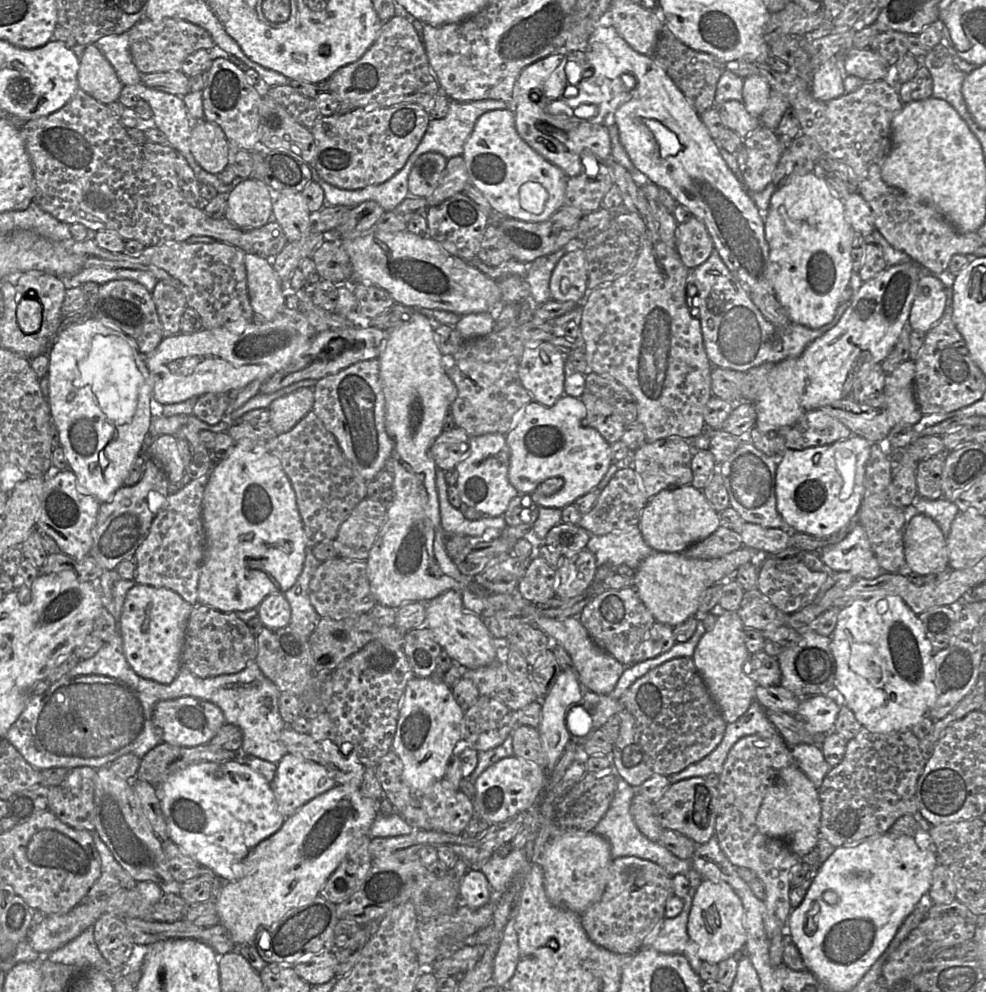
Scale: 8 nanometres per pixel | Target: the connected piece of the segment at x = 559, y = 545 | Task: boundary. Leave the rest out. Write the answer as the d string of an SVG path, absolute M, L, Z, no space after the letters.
M560 522L548 531L544 543L566 556L585 548L590 537L591 534L579 525Z

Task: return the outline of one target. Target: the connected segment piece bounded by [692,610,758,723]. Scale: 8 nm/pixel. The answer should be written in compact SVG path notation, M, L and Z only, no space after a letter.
M724 611L717 617L716 624L711 631L706 631L701 637L693 655L695 666L703 678L707 689L720 710L726 723L739 719L755 701L755 690L758 684L744 672L744 663L750 655L745 646L745 626L736 611Z

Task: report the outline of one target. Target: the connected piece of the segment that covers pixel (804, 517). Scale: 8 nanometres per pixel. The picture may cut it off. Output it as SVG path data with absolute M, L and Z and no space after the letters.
M852 435L830 445L789 450L780 457L776 471L776 505L793 531L829 536L856 516L865 493L871 444L863 437Z

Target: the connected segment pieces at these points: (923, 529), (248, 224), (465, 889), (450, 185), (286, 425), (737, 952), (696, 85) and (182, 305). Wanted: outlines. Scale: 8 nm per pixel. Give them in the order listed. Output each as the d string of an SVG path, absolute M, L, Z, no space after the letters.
M916 514L907 521L904 556L907 568L922 576L948 567L946 538L932 518Z
M245 178L229 192L224 217L244 229L258 228L271 220L273 202L274 194L265 182Z
M469 868L460 883L460 901L471 909L477 909L492 899L492 888L479 869Z
M462 156L447 161L444 176L433 193L426 198L429 207L436 206L450 197L462 193L469 183L469 176Z
M310 387L300 388L286 396L274 400L268 407L269 424L278 434L290 431L314 404L314 392Z
M702 880L692 900L687 922L687 933L698 946L702 961L719 963L731 956L740 958L745 949L745 911L740 897L724 881Z
M667 24L662 26L653 57L664 68L699 115L713 106L717 83L727 69L726 64L711 54L696 51L686 46L673 34Z
M158 280L152 297L164 330L164 337L181 333L181 318L188 307L185 294L165 280Z

